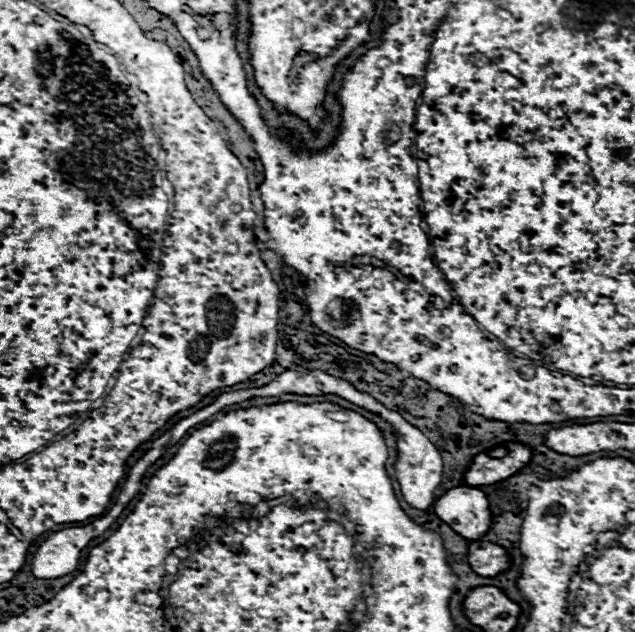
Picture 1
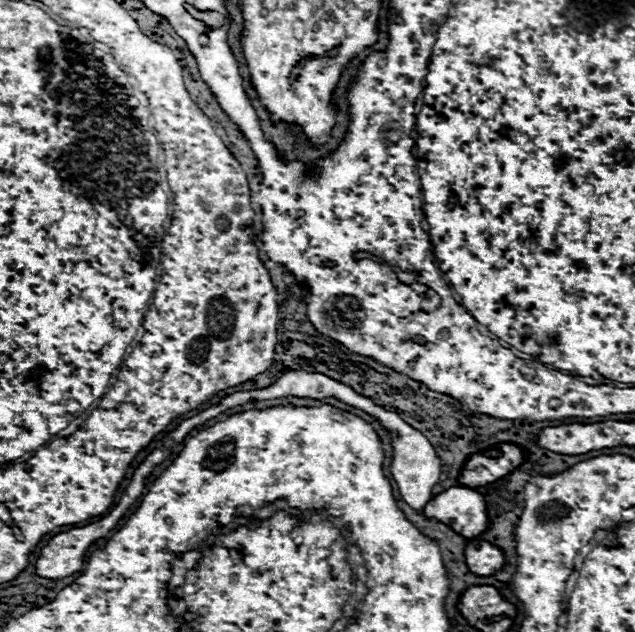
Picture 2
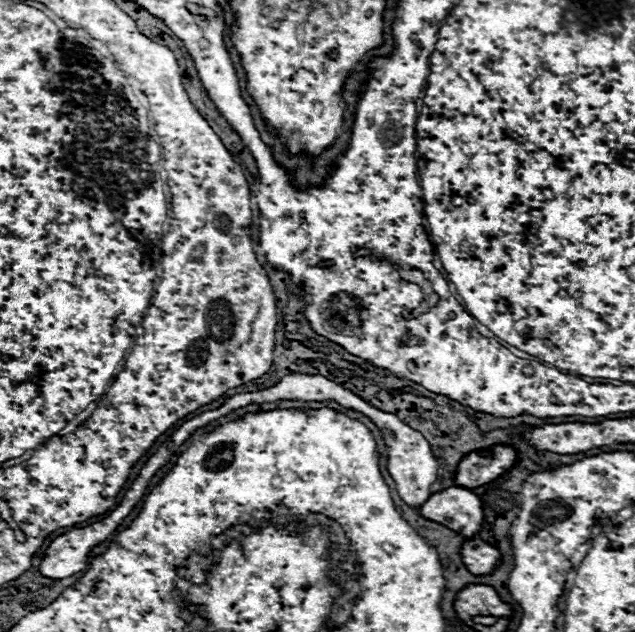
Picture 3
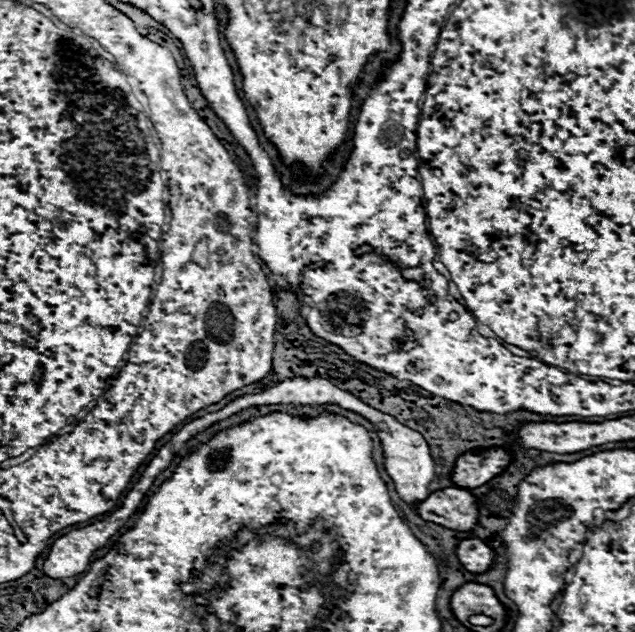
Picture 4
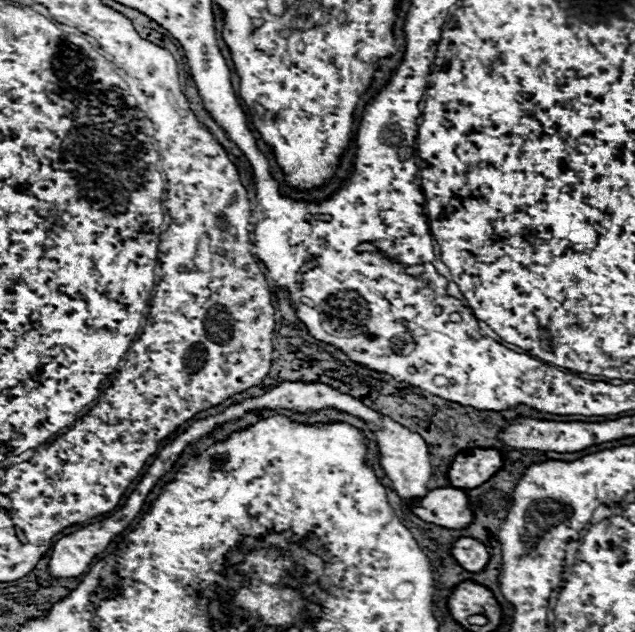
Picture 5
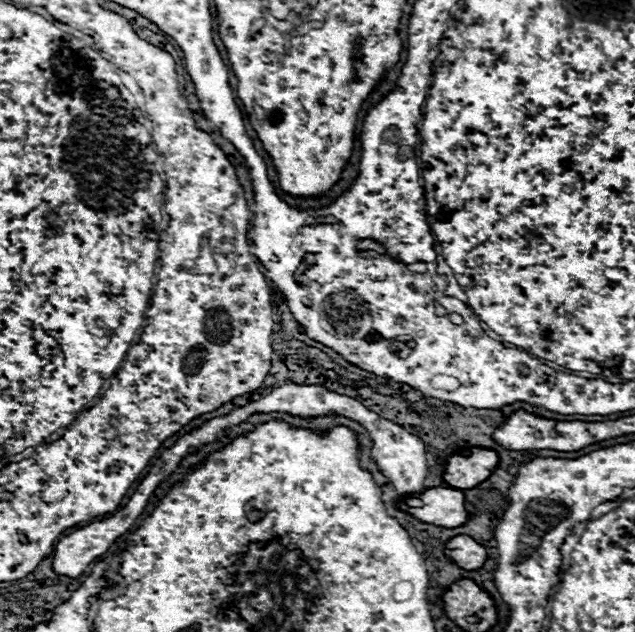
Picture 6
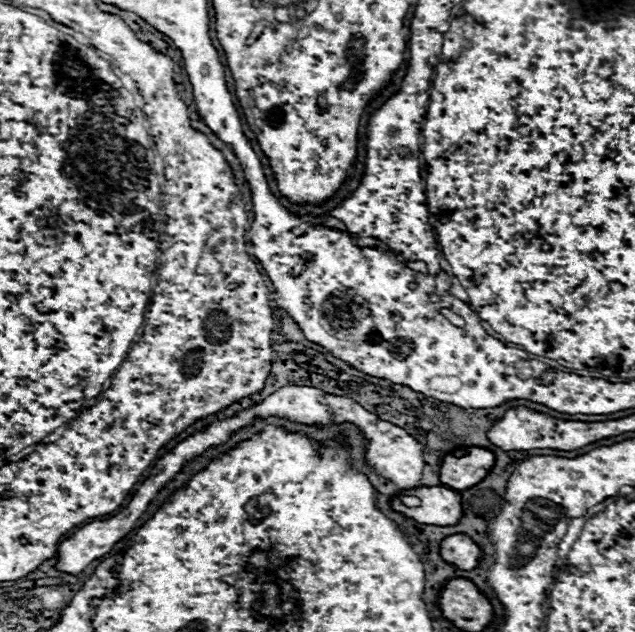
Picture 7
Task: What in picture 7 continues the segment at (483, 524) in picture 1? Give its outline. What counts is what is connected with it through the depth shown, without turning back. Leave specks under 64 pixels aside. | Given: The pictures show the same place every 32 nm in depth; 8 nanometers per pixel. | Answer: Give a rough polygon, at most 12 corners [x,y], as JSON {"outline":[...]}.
{"outline":[[446,486],[408,490],[422,506],[392,508],[416,522],[454,526],[464,516],[460,492]]}

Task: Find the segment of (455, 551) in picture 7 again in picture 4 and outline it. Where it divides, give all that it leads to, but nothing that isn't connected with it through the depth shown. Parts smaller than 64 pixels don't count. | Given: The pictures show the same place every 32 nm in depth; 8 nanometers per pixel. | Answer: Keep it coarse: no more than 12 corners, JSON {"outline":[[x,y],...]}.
{"outline":[[464,538],[456,554],[472,574],[488,572],[496,552],[476,538]]}

